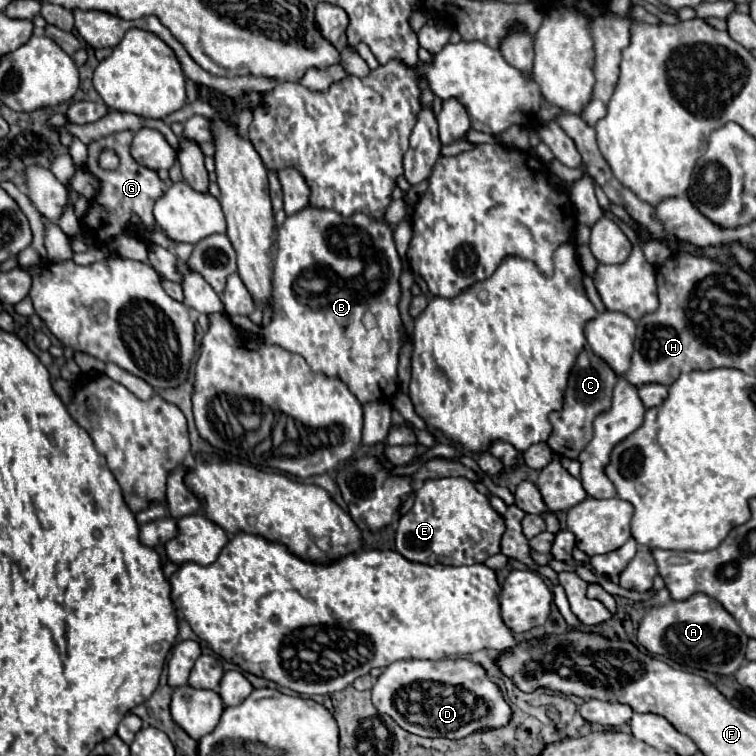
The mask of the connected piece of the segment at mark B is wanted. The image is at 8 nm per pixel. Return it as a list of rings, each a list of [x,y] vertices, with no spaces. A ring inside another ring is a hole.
[[[305,207],[287,217],[277,231],[273,271],[275,307],[271,323],[261,329],[263,343],[297,353],[313,371],[341,379],[361,403],[385,397],[391,401],[399,391],[397,361],[403,347],[403,323],[399,315],[401,271],[403,265],[395,249],[393,229],[387,223],[375,223],[375,219],[359,213],[343,217],[337,211]],[[367,315],[373,317],[371,327],[365,323]]]

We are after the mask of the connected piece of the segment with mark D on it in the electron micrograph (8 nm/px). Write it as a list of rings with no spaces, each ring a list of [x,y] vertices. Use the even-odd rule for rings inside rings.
[[[467,659],[395,661],[379,675],[371,693],[373,693],[373,705],[379,713],[389,715],[401,729],[419,737],[429,737],[429,739],[435,739],[435,737],[463,739],[479,731],[493,731],[499,727],[507,727],[507,723],[511,723],[513,719],[513,709],[505,701],[503,691],[487,677],[487,671],[479,663],[473,663]]]

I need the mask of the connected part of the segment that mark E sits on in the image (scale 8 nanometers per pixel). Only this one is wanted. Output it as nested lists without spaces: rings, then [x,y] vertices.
[[[465,477],[427,479],[415,495],[415,505],[401,517],[397,527],[397,551],[425,565],[473,565],[497,555],[501,535],[505,531],[503,517],[491,507],[489,499]]]

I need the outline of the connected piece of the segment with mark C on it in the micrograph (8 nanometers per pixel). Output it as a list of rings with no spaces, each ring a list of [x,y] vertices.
[[[585,347],[571,369],[569,385],[565,389],[563,409],[549,415],[553,433],[547,443],[555,453],[569,459],[577,459],[581,455],[583,447],[587,447],[587,443],[593,439],[593,421],[603,411],[607,411],[607,407],[611,407],[611,395],[613,395],[615,383],[617,383],[615,371],[611,371],[611,367],[603,363],[603,359],[599,359],[589,347]]]

